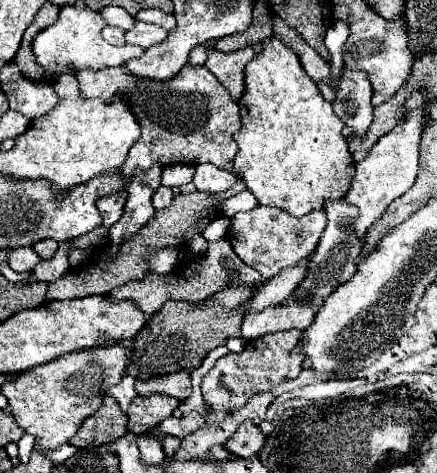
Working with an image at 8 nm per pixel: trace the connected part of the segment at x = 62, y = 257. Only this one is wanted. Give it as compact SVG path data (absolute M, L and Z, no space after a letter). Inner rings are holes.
M58 249L52 259L40 261L34 267L34 281L46 281L46 283L50 283L50 281L60 279L60 275L64 271L68 271L68 253Z

